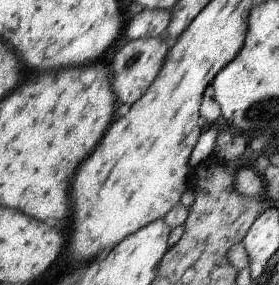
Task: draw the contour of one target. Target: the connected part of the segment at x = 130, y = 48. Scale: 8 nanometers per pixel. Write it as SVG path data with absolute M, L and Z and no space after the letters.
M159 36L123 42L123 48L113 58L114 91L119 94L119 104L131 106L150 90L154 80L158 78L157 74L161 74L161 66L165 66L163 60L168 55L167 50L167 42Z

